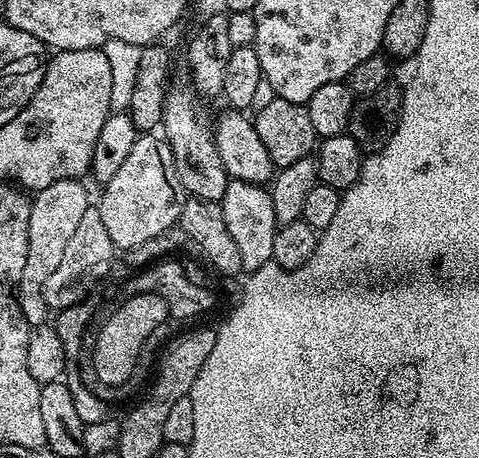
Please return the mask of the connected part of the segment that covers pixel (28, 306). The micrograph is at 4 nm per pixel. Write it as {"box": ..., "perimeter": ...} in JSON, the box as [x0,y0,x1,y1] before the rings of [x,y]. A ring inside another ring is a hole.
{"box":[17,180,91,326],"perimeter":[[[81,180],[51,182],[51,186],[40,189],[32,197],[31,222],[27,230],[29,239],[27,262],[23,266],[23,278],[19,280],[17,287],[19,310],[23,310],[23,318],[27,318],[31,326],[46,323],[51,312],[45,301],[47,278],[55,274],[59,262],[63,259],[67,241],[73,237],[77,223],[83,219],[83,214],[91,207],[89,192],[83,185]]]}

